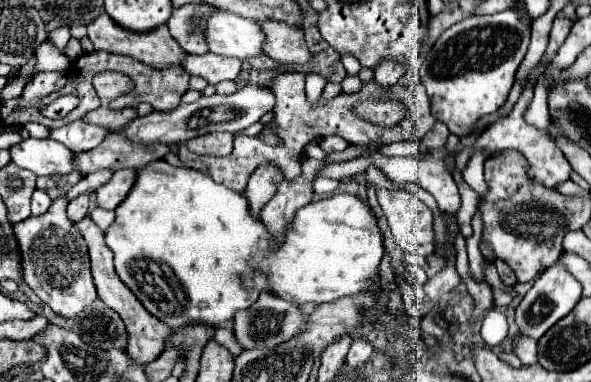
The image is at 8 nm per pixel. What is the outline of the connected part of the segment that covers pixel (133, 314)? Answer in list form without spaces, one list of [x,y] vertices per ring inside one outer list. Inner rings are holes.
[[[86,216],[77,222],[77,228],[81,230],[87,246],[89,246],[89,256],[91,256],[91,272],[93,272],[93,280],[95,280],[95,286],[97,286],[97,294],[99,298],[109,306],[113,308],[121,320],[125,322],[125,328],[127,328],[127,354],[133,362],[137,364],[149,364],[153,362],[163,350],[165,350],[165,344],[167,340],[171,338],[171,334],[175,332],[173,328],[157,322],[157,318],[153,318],[143,306],[141,302],[137,302],[137,298],[133,298],[133,294],[129,294],[129,290],[125,290],[125,284],[117,278],[117,272],[113,270],[113,252],[105,246],[105,240],[103,240],[103,232],[99,230],[99,226],[91,220],[90,216]]]

